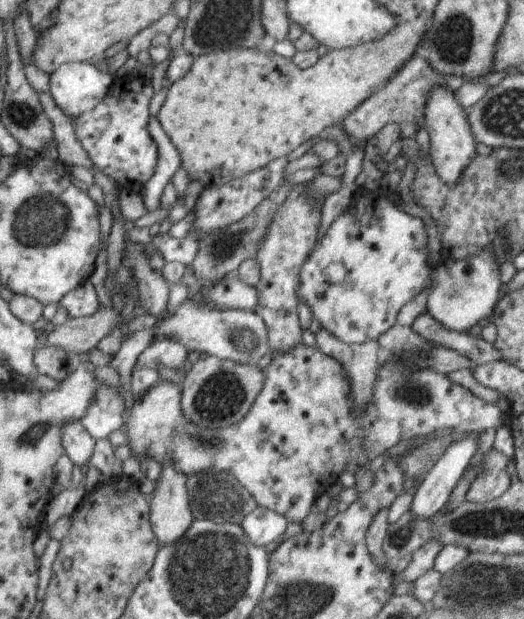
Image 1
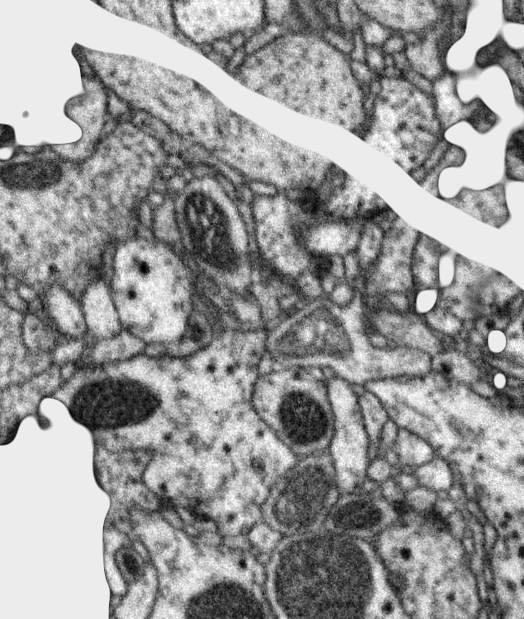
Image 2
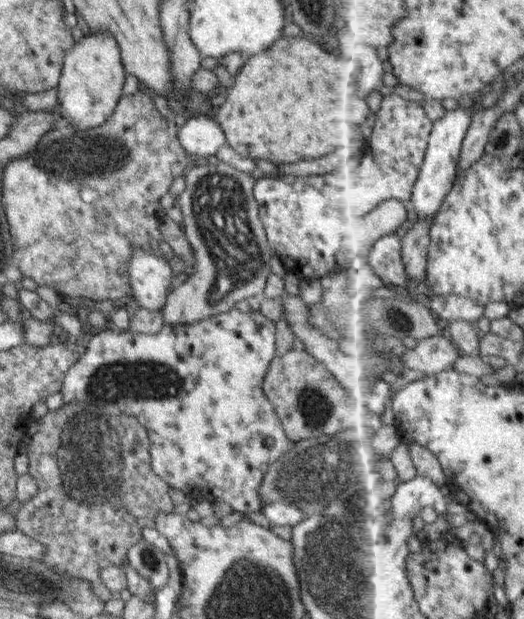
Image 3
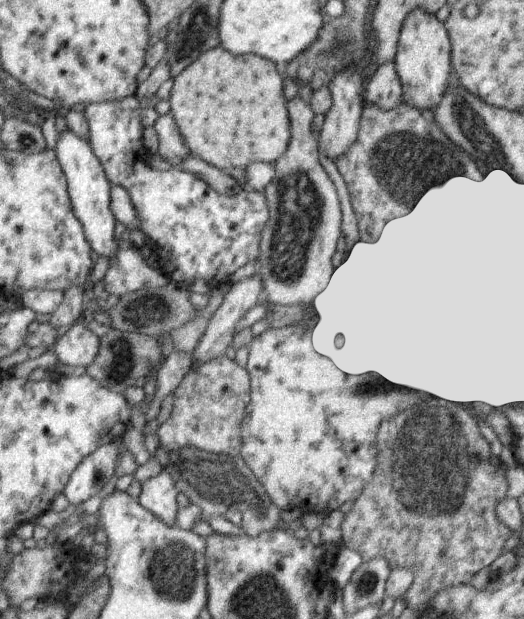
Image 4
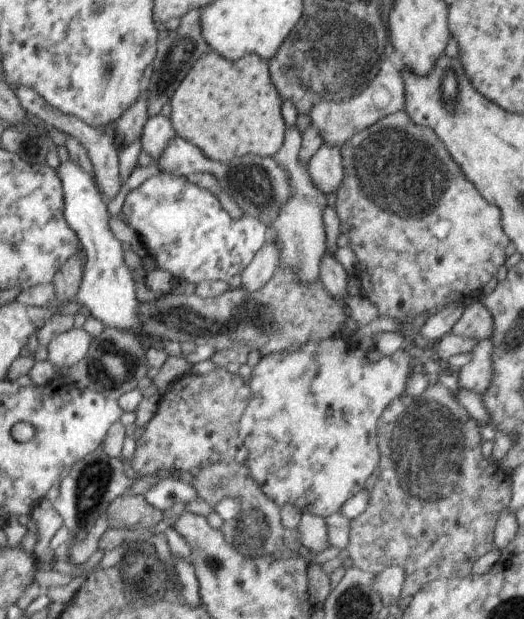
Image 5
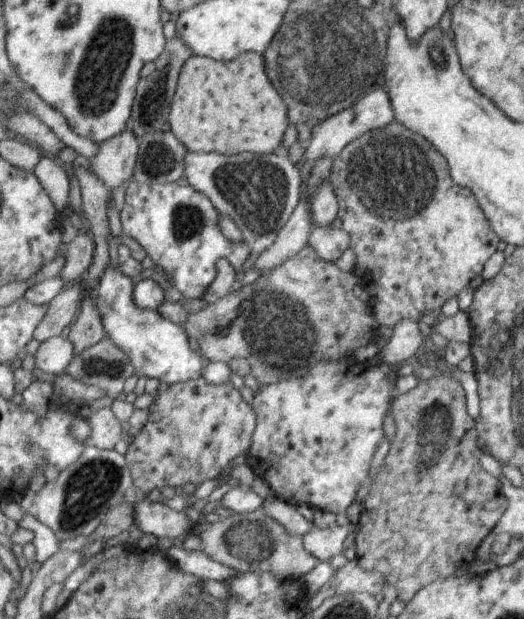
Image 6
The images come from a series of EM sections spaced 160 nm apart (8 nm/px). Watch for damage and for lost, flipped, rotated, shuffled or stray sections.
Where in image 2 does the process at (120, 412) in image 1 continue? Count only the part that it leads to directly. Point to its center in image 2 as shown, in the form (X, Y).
(410, 450)

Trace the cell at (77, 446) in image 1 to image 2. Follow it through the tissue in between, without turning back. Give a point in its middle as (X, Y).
(434, 476)

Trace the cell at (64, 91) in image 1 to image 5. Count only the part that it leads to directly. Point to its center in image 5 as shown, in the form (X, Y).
(109, 291)

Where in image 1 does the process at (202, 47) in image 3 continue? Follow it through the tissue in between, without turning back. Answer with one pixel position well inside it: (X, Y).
(341, 14)

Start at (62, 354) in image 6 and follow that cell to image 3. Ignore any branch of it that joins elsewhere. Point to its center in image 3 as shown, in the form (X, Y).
(433, 354)

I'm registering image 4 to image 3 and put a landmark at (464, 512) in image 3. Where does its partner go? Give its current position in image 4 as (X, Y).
(59, 506)

